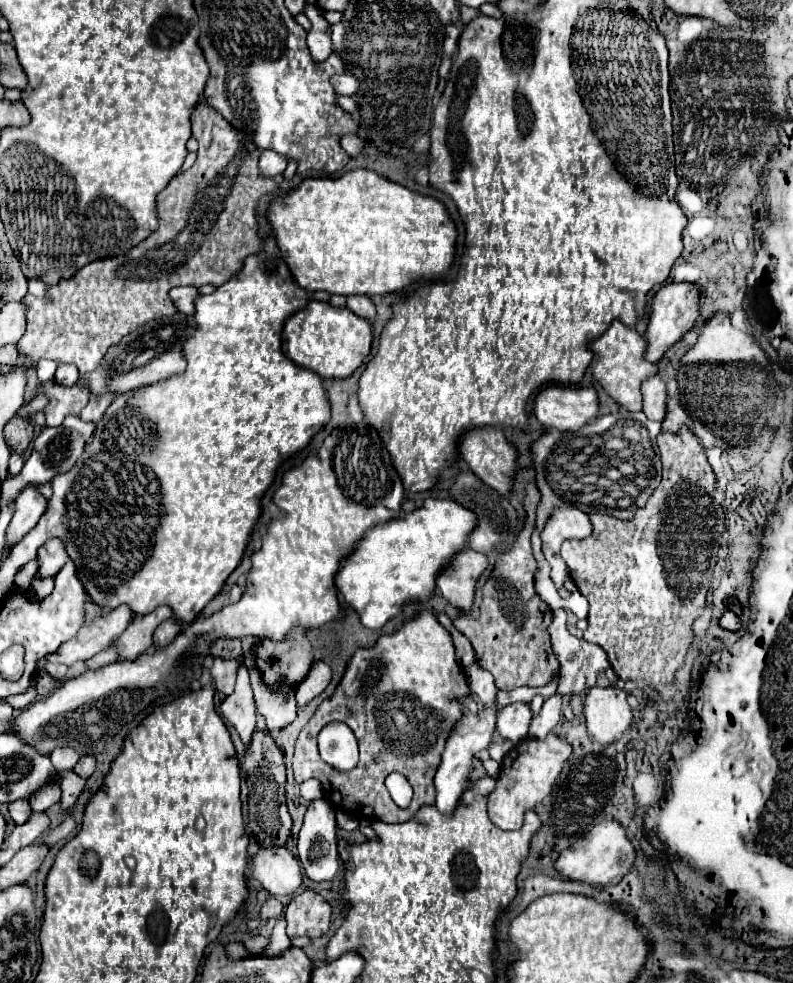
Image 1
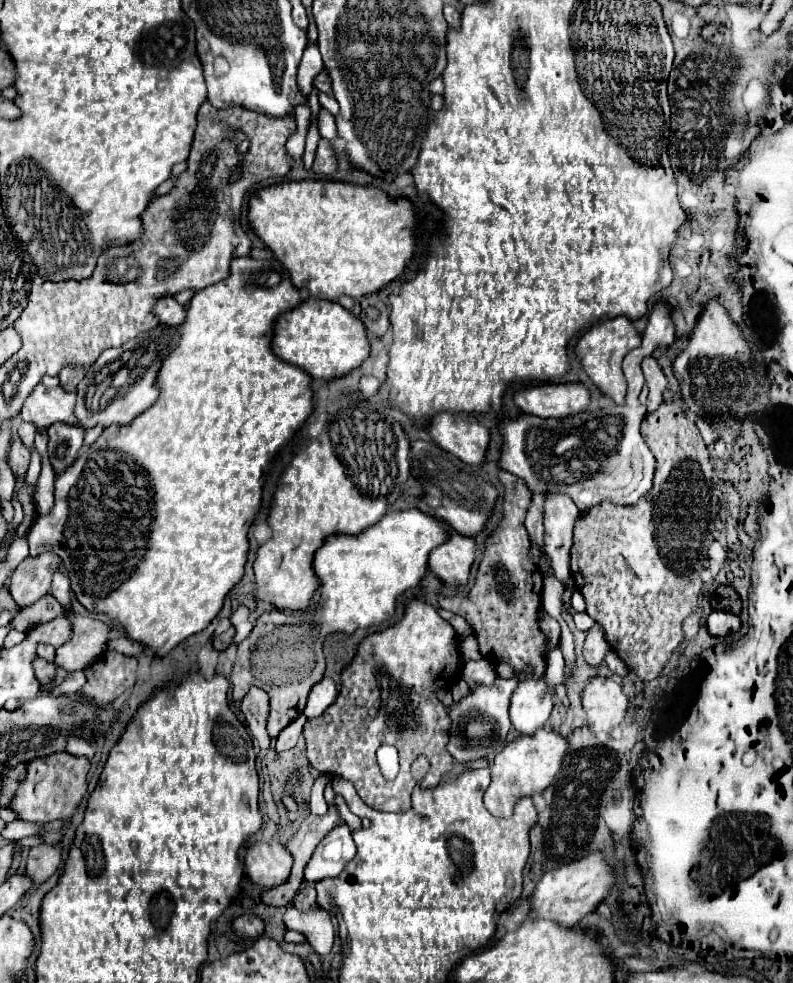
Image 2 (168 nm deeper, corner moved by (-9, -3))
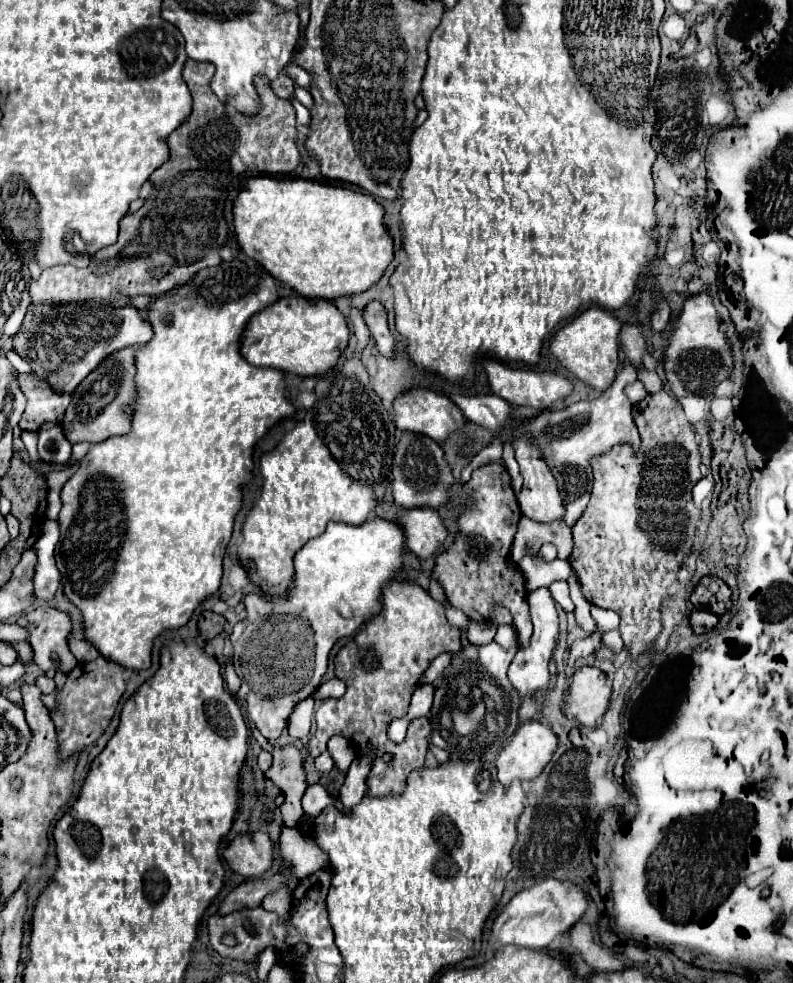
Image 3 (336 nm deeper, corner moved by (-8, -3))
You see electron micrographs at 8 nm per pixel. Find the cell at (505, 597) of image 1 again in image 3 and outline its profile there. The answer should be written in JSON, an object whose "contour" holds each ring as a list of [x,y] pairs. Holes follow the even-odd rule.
{"contour":[[[486,464],[472,472],[466,492],[472,494],[472,500],[466,500],[468,510],[458,520],[460,532],[454,540],[454,546],[436,558],[432,580],[444,588],[446,600],[454,608],[462,610],[472,622],[490,624],[496,604],[510,610],[520,648],[528,648],[532,622],[528,614],[526,582],[520,568],[510,560],[510,546],[522,516],[510,486],[510,474],[502,464]]]}

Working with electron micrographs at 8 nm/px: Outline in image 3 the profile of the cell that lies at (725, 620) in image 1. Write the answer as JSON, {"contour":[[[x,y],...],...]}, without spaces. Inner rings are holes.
{"contour":[[[694,610],[690,614],[690,624],[696,634],[706,634],[718,626],[718,616],[712,614],[710,610]]]}

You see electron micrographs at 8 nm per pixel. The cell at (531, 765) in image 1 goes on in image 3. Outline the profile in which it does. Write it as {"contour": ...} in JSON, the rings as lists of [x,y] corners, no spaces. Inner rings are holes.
{"contour":[[[530,720],[524,726],[516,730],[512,740],[502,748],[502,752],[496,758],[496,768],[498,768],[498,780],[504,788],[508,788],[514,780],[534,780],[536,776],[542,774],[544,766],[550,762],[552,754],[558,748],[558,738],[552,732],[552,728],[544,726],[542,722]]]}

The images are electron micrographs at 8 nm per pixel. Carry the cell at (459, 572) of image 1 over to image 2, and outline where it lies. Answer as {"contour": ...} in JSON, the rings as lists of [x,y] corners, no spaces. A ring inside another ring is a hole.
{"contour":[[[451,532],[445,544],[429,552],[429,570],[435,572],[445,584],[463,588],[475,558],[475,542],[467,536]]]}

